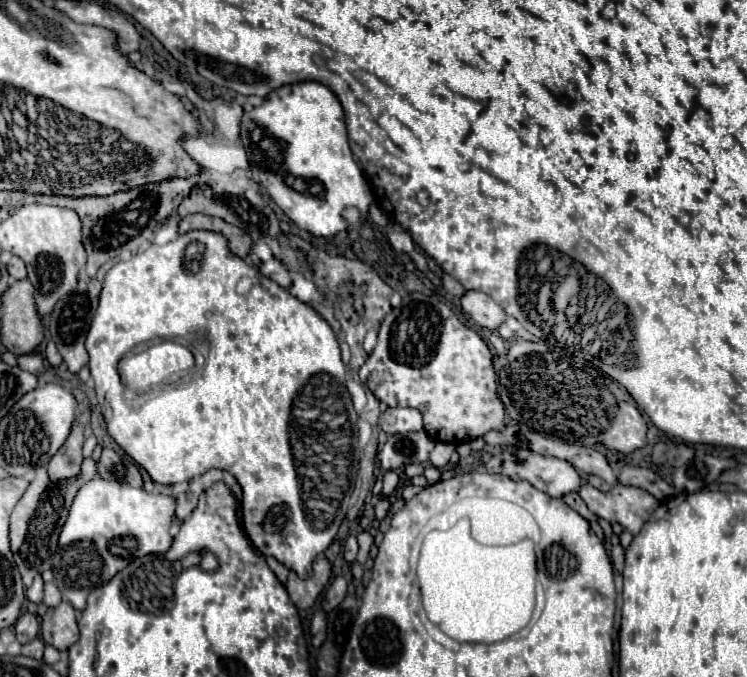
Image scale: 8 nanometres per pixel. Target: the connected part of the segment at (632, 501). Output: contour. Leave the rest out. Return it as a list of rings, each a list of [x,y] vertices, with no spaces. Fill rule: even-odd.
[[[584,484],[578,494],[582,496],[592,514],[612,524],[614,522],[622,524],[622,528],[628,530],[632,536],[640,532],[644,522],[658,506],[658,500],[650,492],[622,484],[614,486],[610,492],[600,492],[594,486]],[[598,500],[600,500],[600,510],[598,510]]]

